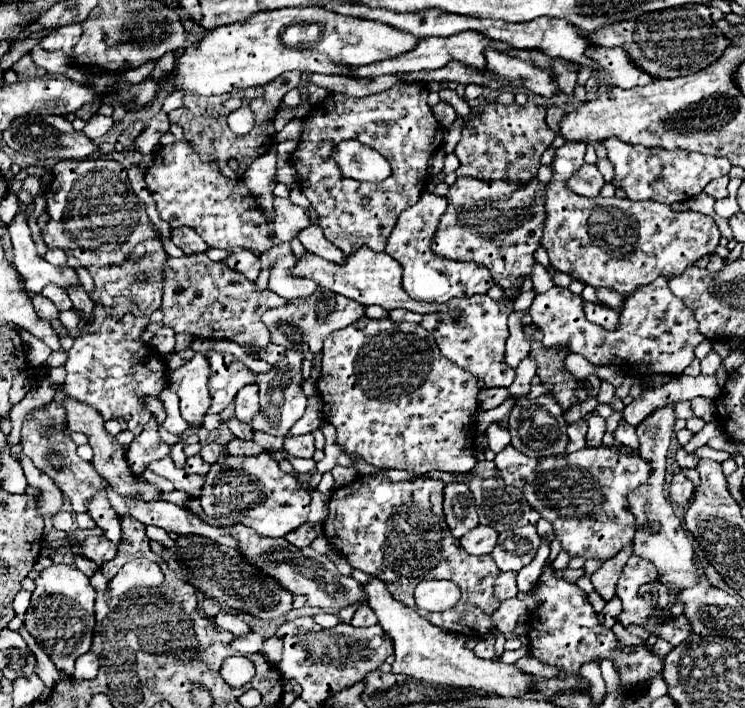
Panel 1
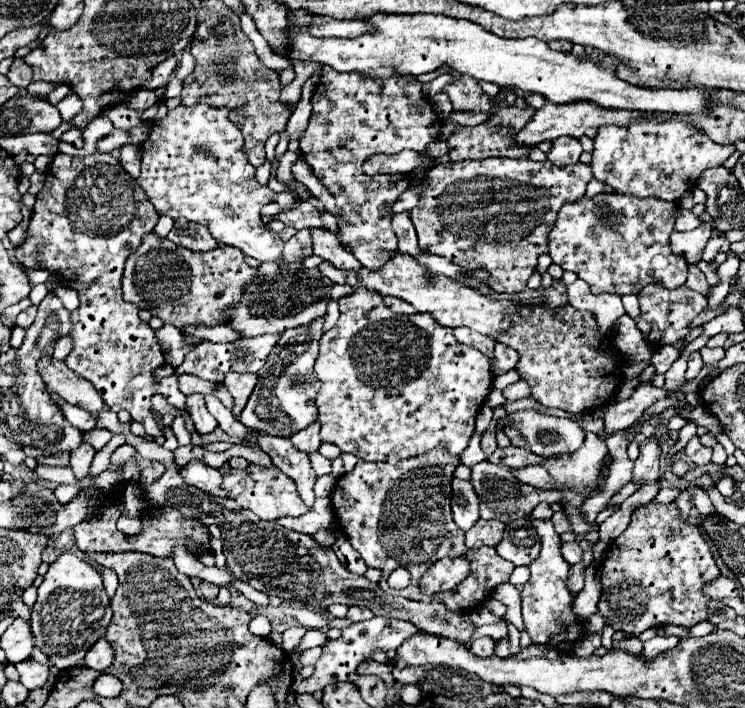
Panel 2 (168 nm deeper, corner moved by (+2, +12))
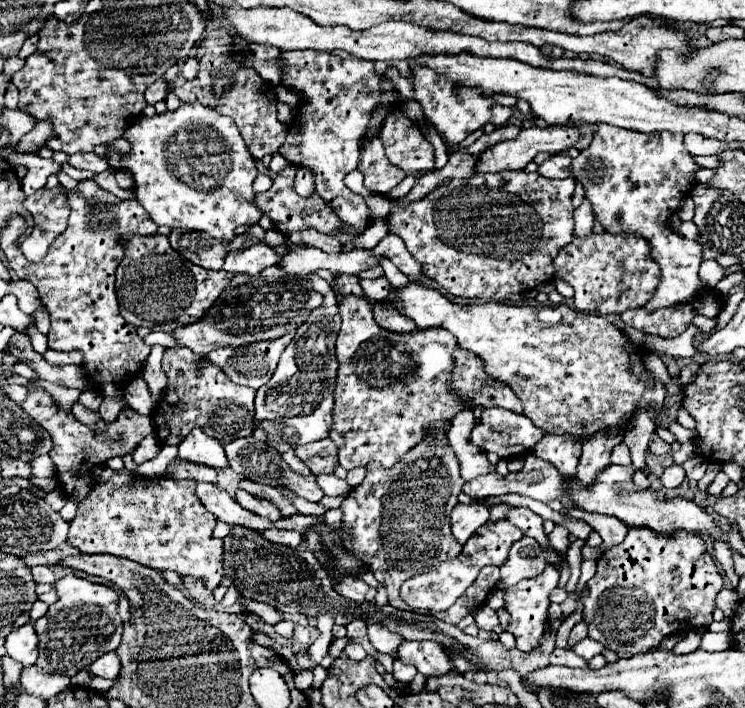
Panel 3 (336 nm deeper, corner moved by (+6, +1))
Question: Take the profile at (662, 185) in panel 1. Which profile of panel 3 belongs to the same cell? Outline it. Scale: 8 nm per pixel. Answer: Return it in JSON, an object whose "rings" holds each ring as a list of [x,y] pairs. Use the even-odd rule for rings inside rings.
{"rings":[[[605,123],[597,125],[591,145],[573,159],[573,179],[583,185],[593,215],[603,229],[613,235],[641,235],[649,243],[649,255],[659,265],[661,279],[653,299],[643,305],[647,313],[691,299],[703,287],[699,279],[701,247],[695,241],[675,237],[669,223],[681,201],[691,193],[697,169],[693,157],[685,151],[683,135],[669,131],[637,133]]]}

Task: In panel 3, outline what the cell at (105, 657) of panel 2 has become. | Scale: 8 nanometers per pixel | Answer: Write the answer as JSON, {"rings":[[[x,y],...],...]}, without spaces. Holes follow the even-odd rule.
{"rings":[[[113,651],[109,655],[101,655],[101,659],[97,659],[89,671],[97,677],[103,677],[103,679],[115,679],[121,671],[121,661],[119,661],[119,655]]]}

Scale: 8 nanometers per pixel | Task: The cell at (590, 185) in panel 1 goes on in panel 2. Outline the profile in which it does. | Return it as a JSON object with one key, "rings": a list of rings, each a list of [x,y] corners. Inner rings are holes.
{"rings":[[[485,158],[485,160],[461,160],[461,162],[449,162],[449,164],[435,164],[427,172],[427,178],[429,178],[429,188],[425,190],[423,198],[419,200],[419,204],[411,210],[411,220],[413,220],[417,236],[419,236],[419,248],[423,252],[449,258],[451,262],[459,264],[463,268],[463,272],[479,268],[479,264],[481,264],[483,268],[489,270],[491,278],[487,280],[487,284],[495,292],[519,294],[519,292],[523,292],[527,288],[527,280],[529,280],[529,276],[533,274],[533,270],[537,266],[539,254],[547,252],[547,242],[549,242],[547,234],[549,234],[549,228],[553,228],[553,224],[555,224],[555,218],[557,218],[557,212],[559,212],[561,204],[565,204],[569,200],[581,198],[585,194],[585,188],[589,184],[589,180],[593,178],[593,172],[591,172],[591,164],[583,164],[583,162],[569,164],[569,166],[555,166],[549,160],[545,160],[545,162],[533,162],[533,160],[509,160],[509,158]]]}

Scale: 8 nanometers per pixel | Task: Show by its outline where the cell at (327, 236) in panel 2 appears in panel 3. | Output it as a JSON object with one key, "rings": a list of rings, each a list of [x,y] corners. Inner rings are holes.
{"rings":[[[341,275],[337,279],[339,283],[339,295],[355,295],[355,297],[363,297],[363,289],[359,285],[359,279],[353,275]]]}

